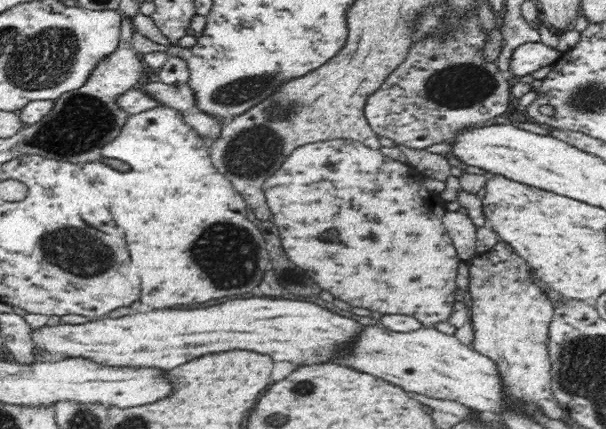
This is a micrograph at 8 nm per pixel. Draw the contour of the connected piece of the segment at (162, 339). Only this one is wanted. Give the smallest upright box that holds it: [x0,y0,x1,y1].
[31,298,362,370]

